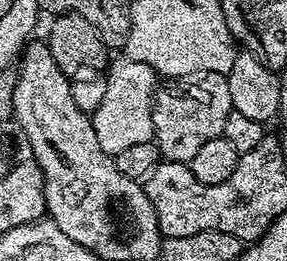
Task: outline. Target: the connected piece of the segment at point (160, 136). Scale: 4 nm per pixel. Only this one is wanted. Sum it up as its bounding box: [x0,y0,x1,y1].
[151,74,232,164]

